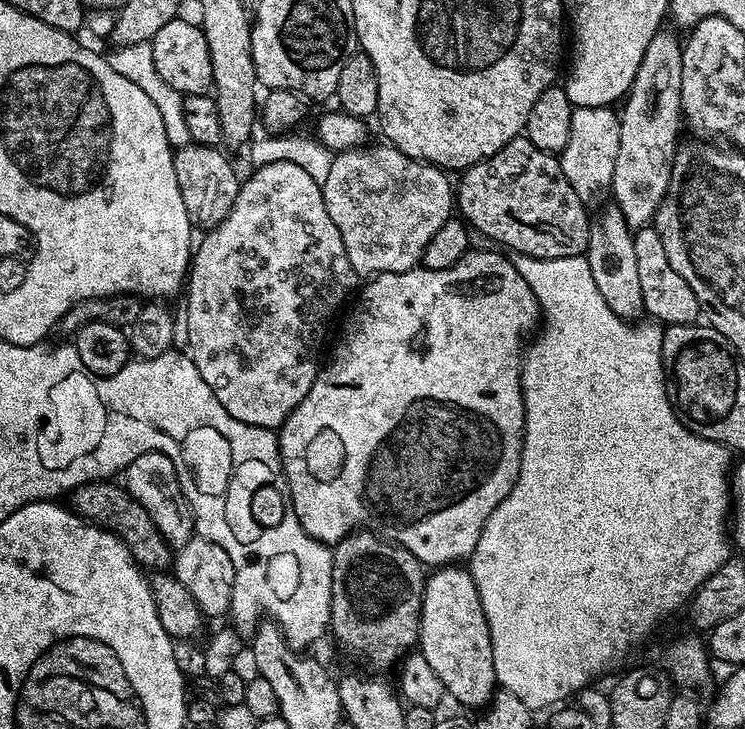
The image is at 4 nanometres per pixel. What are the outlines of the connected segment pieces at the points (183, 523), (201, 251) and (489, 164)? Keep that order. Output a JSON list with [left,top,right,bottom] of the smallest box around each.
[[122,452,194,549],[184,162,358,429],[454,136,590,260]]

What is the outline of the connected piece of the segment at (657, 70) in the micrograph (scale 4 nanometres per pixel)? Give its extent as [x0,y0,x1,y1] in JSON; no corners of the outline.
[611,30,682,230]

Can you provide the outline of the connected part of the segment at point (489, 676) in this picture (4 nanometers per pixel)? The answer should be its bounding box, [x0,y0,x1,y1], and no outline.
[418,566,498,710]

